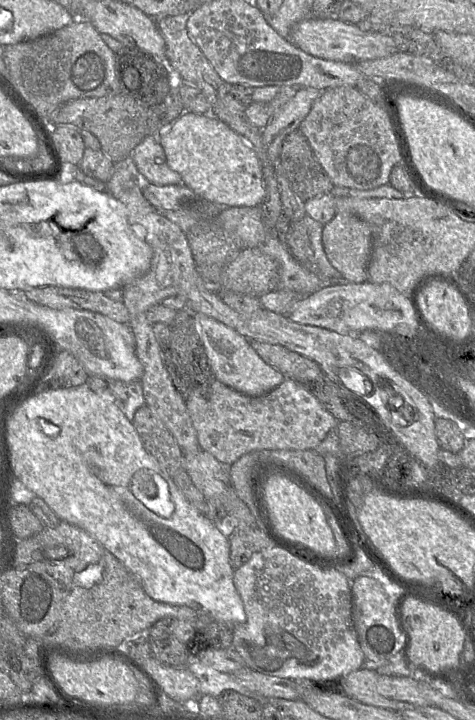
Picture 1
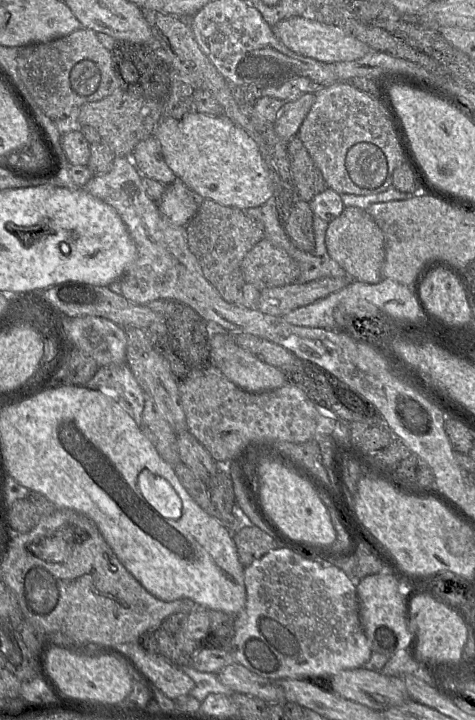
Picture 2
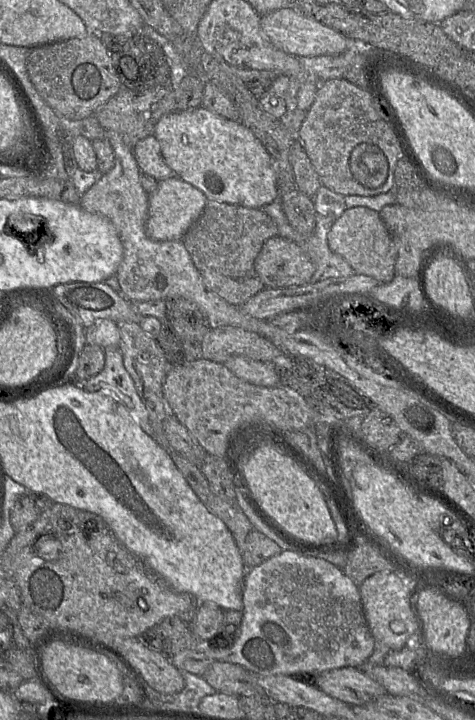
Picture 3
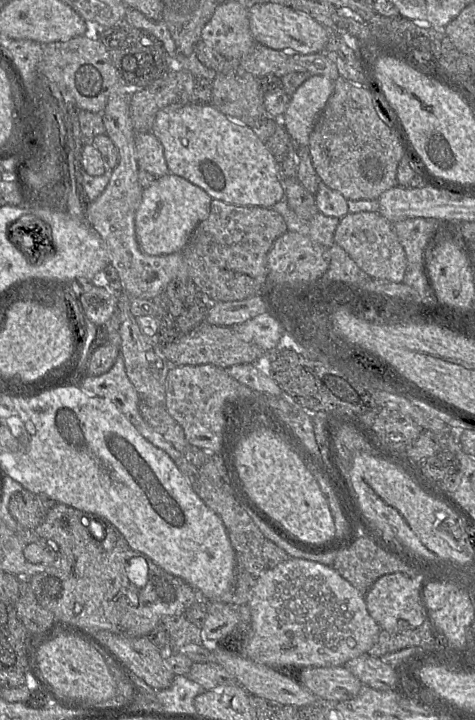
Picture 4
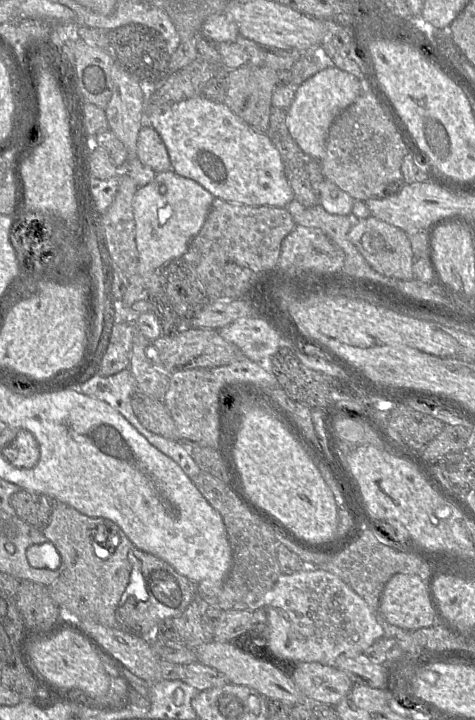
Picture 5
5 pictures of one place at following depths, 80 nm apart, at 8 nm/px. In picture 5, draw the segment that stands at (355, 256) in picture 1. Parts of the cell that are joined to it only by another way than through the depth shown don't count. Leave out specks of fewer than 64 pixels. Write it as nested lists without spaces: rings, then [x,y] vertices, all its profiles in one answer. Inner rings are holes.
[[[373,216],[355,220],[348,233],[349,241],[357,248],[367,263],[378,273],[400,280],[413,277],[414,254],[409,235],[402,229],[390,225]]]

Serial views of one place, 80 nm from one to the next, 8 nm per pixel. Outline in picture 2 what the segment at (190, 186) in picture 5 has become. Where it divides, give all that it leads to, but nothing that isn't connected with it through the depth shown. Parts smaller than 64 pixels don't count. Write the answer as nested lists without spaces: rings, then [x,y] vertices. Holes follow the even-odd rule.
[[[177,178],[174,183],[166,186],[156,203],[165,221],[173,226],[186,226],[197,213],[200,200],[204,199]]]

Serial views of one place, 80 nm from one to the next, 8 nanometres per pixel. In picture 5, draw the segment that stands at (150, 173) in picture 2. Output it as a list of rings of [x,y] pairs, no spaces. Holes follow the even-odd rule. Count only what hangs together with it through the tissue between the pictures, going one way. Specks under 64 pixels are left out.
[[[144,124],[137,138],[137,158],[156,173],[172,170],[167,148],[158,132]]]

